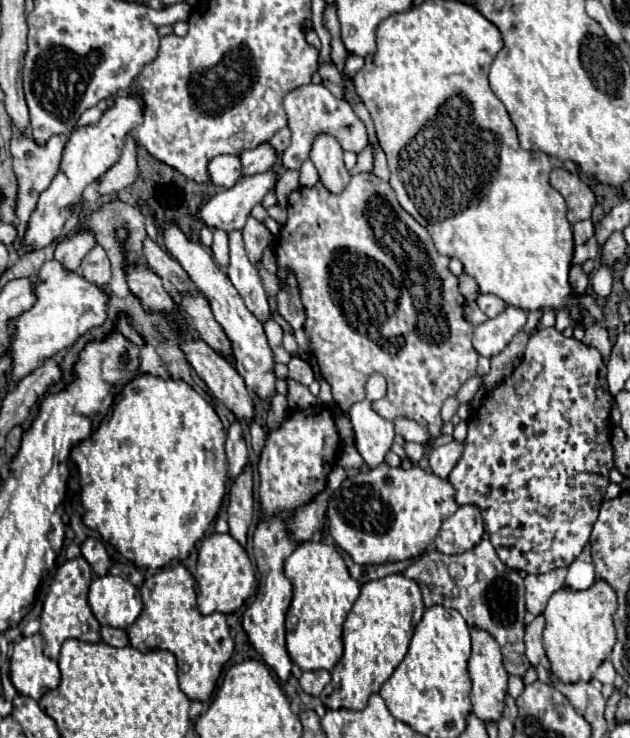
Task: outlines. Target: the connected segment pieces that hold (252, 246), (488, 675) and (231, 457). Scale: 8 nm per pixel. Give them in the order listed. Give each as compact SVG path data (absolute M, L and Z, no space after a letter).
M249 217L247 219L247 225L243 227L243 239L245 239L245 251L247 251L247 257L253 265L257 265L261 261L261 255L267 247L273 245L275 237L271 235L271 231L259 223L257 219Z
M471 627L471 643L473 649L469 657L469 675L473 681L473 691L471 691L473 713L483 721L497 721L503 713L503 699L507 695L507 671L501 661L501 649L497 641L479 627Z
M235 421L229 431L227 431L227 441L225 441L225 449L227 449L227 463L229 463L229 477L235 479L243 467L247 465L247 447L245 447L245 439L243 439L243 425L241 421Z

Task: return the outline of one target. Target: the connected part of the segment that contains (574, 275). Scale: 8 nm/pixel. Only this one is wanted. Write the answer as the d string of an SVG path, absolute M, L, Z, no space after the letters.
M573 265L571 271L569 271L569 283L571 283L573 293L575 295L581 295L589 287L589 275L583 273L583 269L579 265Z

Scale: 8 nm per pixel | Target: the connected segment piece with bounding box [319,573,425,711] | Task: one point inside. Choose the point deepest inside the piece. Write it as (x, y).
(377, 632)

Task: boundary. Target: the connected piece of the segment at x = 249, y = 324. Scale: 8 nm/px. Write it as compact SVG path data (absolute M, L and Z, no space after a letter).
M171 221L163 223L161 231L163 231L163 237L165 237L165 247L167 247L169 255L179 261L179 265L187 271L187 275L197 285L197 289L209 299L217 323L223 327L225 335L231 341L233 355L235 355L235 369L245 379L245 385L249 389L253 389L261 399L273 397L275 395L273 353L269 349L269 343L267 343L261 321L257 321L257 317L253 317L253 313L249 313L245 309L245 303L241 301L237 289L233 289L233 285L229 285L229 277L215 265L213 257L207 253L207 249L203 245L189 241L185 237L185 233L177 227L177 223L171 223Z

